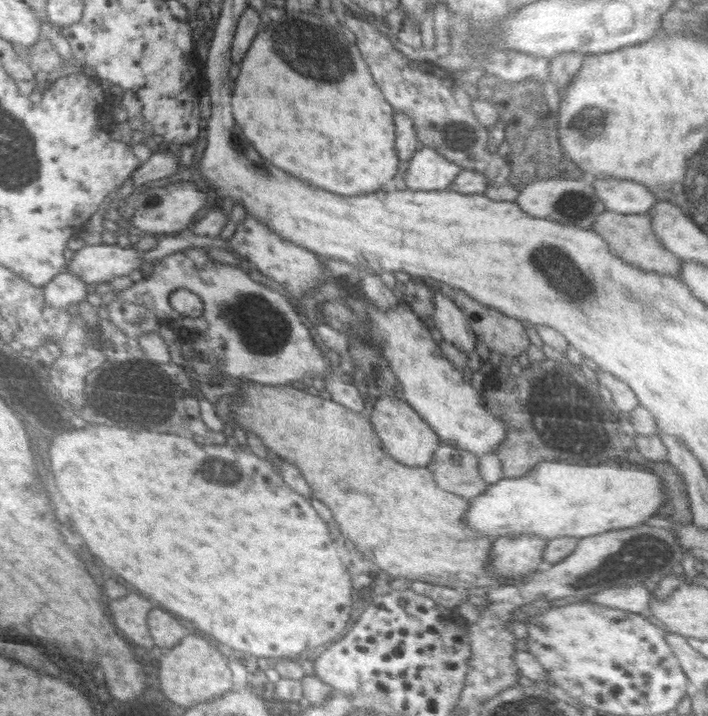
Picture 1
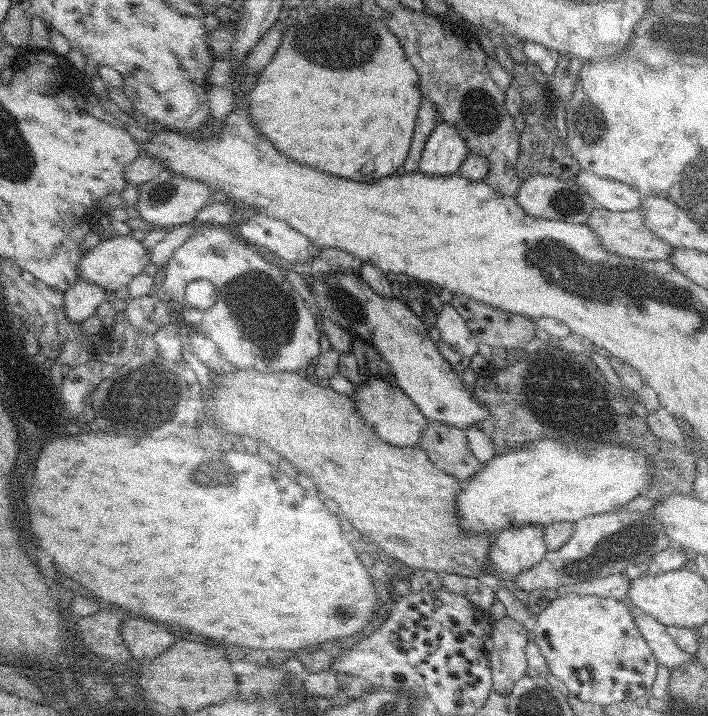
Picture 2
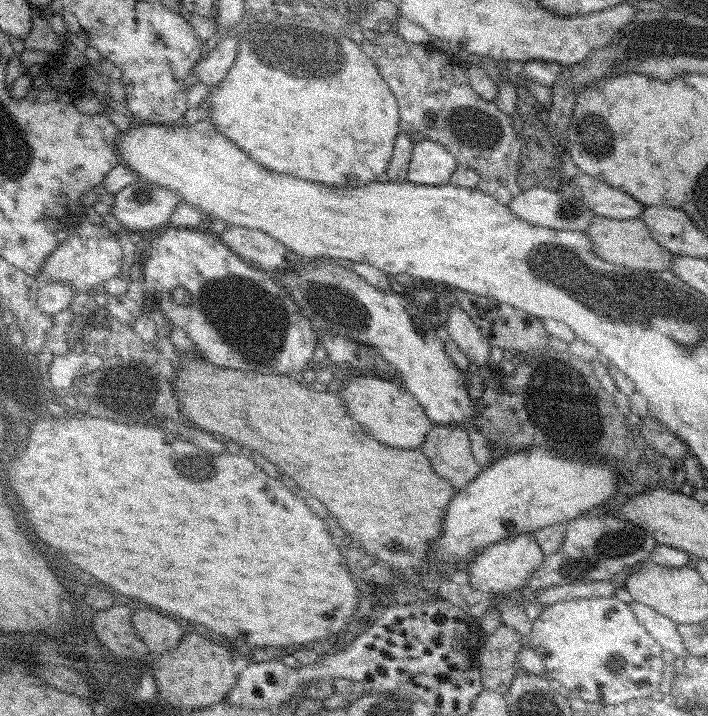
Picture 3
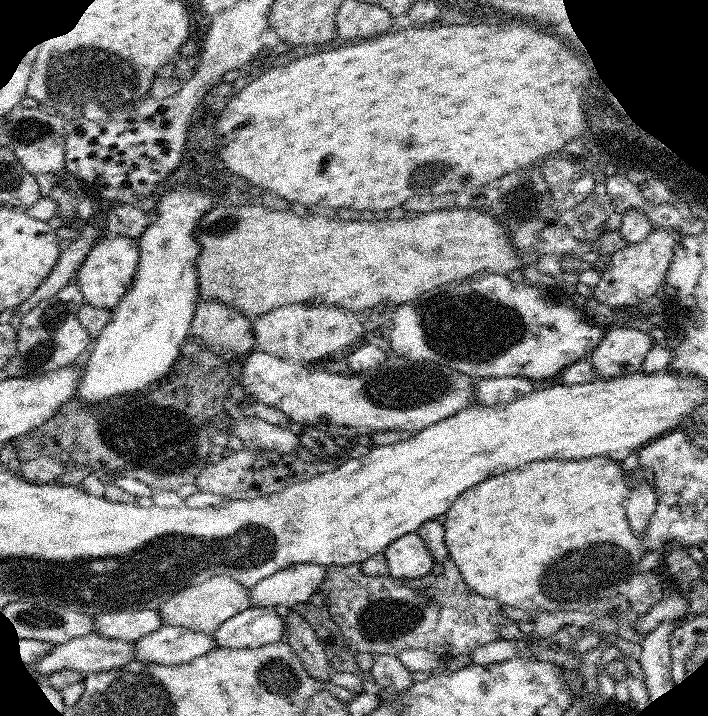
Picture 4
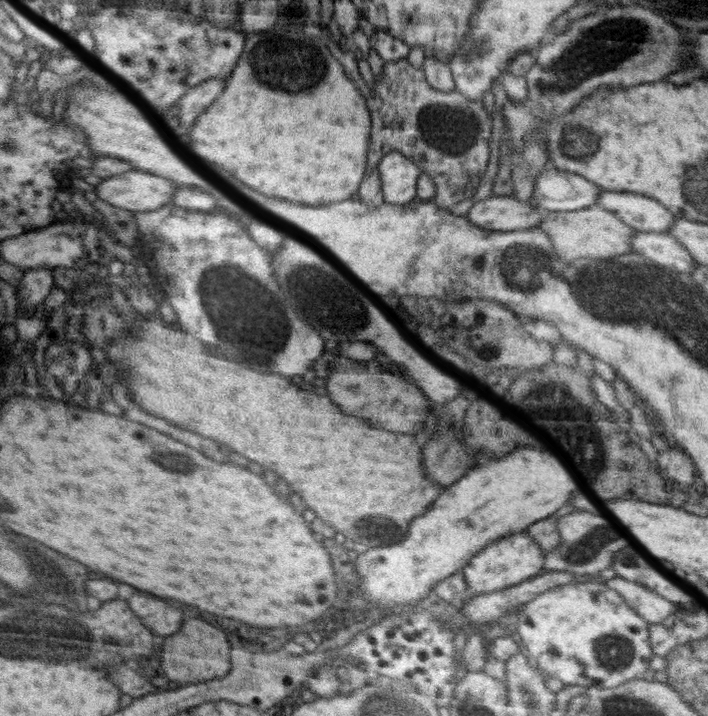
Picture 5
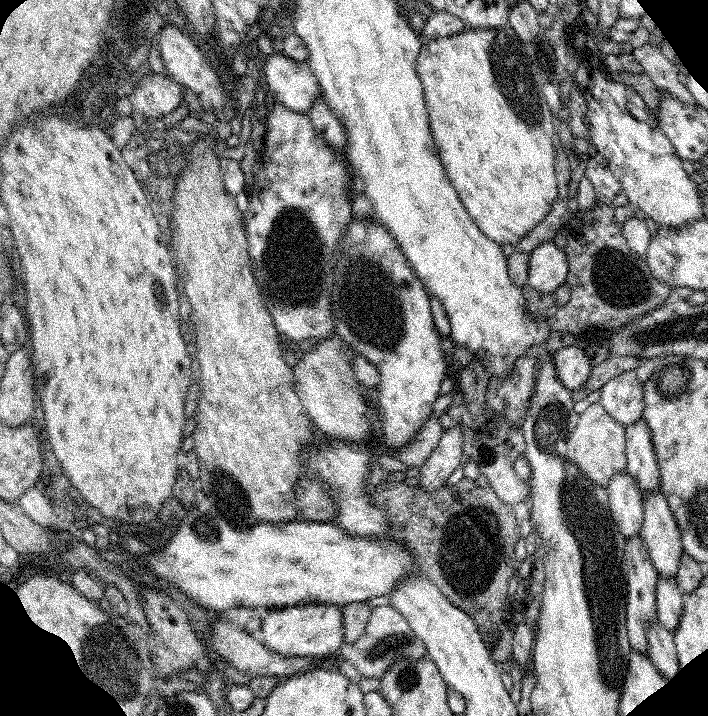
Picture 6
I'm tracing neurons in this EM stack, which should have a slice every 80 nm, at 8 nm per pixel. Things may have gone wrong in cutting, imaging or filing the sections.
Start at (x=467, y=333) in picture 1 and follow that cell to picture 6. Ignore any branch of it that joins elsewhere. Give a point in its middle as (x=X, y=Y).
(x=446, y=457)

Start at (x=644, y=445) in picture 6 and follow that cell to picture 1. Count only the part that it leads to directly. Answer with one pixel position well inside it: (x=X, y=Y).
(x=680, y=236)

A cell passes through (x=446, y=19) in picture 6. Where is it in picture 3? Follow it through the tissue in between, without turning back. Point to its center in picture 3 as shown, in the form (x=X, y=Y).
(x=210, y=72)

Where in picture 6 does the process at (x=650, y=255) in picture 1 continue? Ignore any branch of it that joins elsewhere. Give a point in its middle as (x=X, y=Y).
(x=598, y=447)

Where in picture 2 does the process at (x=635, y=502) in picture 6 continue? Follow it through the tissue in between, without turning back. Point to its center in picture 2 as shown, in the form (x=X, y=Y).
(x=703, y=269)

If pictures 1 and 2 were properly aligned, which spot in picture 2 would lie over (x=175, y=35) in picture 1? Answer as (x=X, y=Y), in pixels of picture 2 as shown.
(x=175, y=28)

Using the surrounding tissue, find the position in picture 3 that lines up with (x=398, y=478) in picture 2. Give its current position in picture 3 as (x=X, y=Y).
(x=401, y=481)

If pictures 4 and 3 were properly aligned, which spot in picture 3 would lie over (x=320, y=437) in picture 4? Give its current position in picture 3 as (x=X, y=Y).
(x=427, y=313)

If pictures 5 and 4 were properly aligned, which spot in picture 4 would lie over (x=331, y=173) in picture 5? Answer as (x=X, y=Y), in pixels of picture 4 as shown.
(x=482, y=518)

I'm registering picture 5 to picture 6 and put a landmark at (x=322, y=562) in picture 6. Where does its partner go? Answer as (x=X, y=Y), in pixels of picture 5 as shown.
(x=475, y=511)

